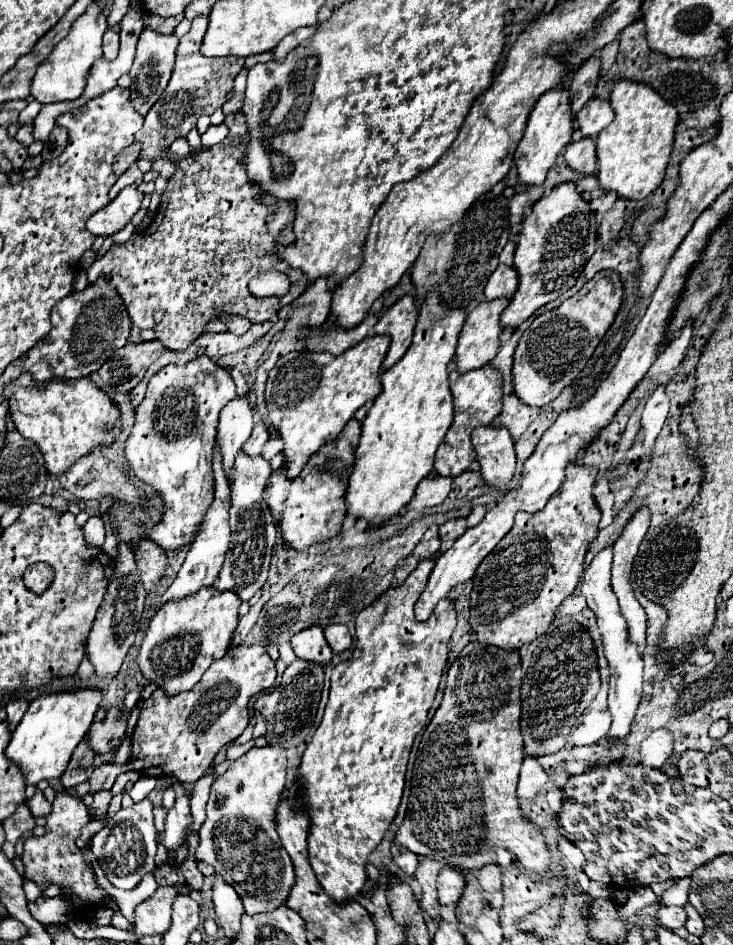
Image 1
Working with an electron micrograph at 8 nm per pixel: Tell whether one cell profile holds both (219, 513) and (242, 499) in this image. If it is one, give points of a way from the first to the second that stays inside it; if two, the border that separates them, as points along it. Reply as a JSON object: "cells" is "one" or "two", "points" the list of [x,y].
{"cells":"two","points":[[215,586],[231,541],[232,529],[230,529],[229,524],[231,484],[229,484],[229,480]]}

